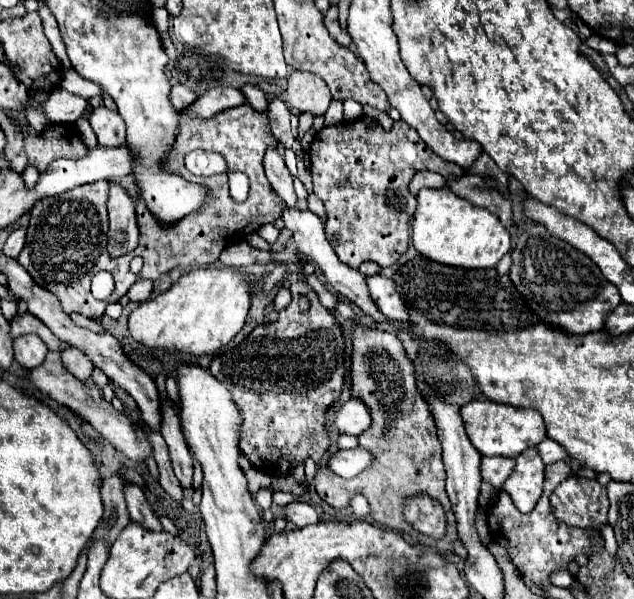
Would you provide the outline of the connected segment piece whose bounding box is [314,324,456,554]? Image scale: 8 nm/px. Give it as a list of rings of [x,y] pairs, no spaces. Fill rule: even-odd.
[[[358,324],[352,332],[350,368],[352,398],[362,398],[362,402],[370,406],[370,430],[366,430],[366,434],[358,434],[358,446],[370,450],[374,454],[374,462],[352,480],[342,480],[328,467],[320,466],[314,477],[314,488],[318,496],[332,508],[342,510],[348,508],[352,496],[362,494],[372,508],[372,518],[380,526],[404,532],[420,544],[430,546],[442,554],[454,552],[452,544],[456,540],[456,524],[448,494],[444,490],[446,472],[442,464],[442,446],[438,442],[436,422],[428,410],[428,404],[416,388],[414,366],[402,342],[398,342],[398,336],[390,332]],[[410,494],[428,494],[444,506],[448,518],[448,534],[444,540],[432,540],[420,532],[414,532],[414,528],[406,524],[402,518],[402,500]]]

